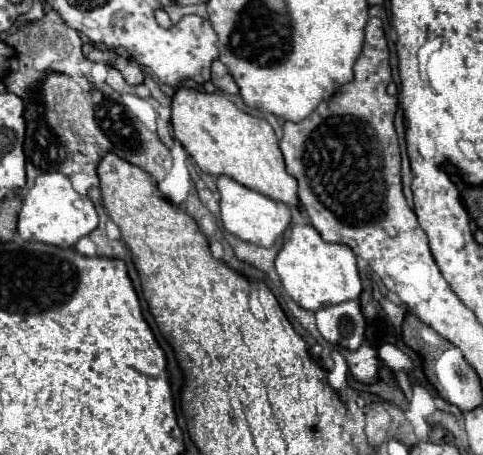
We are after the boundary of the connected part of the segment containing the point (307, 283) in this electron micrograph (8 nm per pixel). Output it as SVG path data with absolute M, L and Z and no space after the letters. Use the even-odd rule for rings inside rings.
M310 224L290 226L288 238L276 258L276 272L290 298L304 310L312 312L328 304L358 300L363 290L356 266L356 254L346 244L324 242L316 228Z

